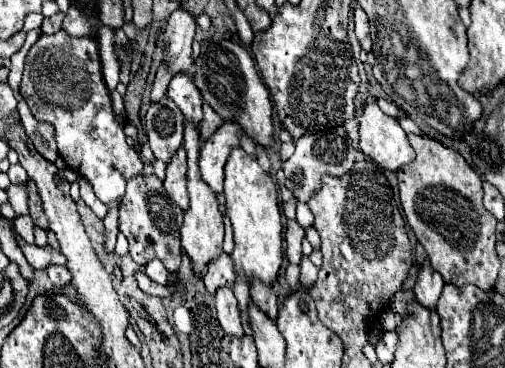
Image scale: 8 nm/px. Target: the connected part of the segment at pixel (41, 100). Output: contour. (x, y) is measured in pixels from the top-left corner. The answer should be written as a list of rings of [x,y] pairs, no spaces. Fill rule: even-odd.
[[[64,30],[52,36],[40,34],[28,50],[20,94],[38,122],[48,122],[56,128],[54,140],[66,166],[84,176],[108,208],[116,206],[124,196],[126,182],[142,174],[144,164],[136,150],[126,144],[122,126],[114,118],[96,42],[68,36]]]

